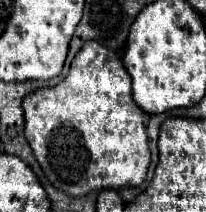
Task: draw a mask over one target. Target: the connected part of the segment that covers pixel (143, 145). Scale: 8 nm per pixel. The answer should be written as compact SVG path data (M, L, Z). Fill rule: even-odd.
M98 41L84 43L80 53L74 57L68 75L56 87L38 89L32 95L26 95L22 111L26 121L26 139L42 165L44 175L56 189L68 195L88 195L90 191L100 189L138 187L146 179L150 149L144 111L132 101L130 81L122 59Z

